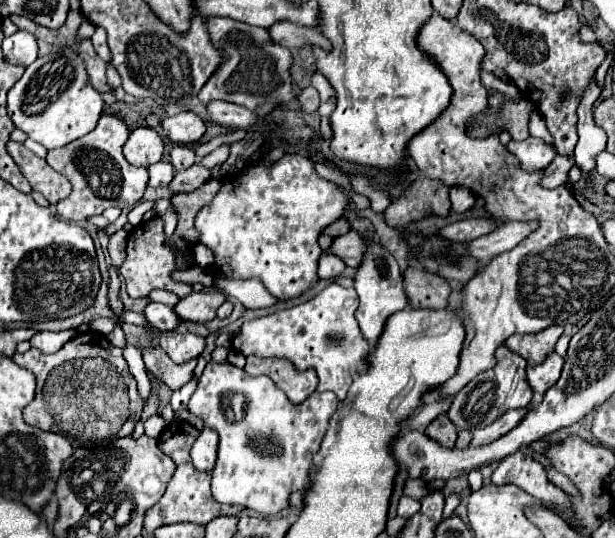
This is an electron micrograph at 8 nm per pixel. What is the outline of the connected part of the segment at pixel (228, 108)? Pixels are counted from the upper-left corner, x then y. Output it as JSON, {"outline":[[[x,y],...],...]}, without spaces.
{"outline":[[[211,101],[211,103],[207,103],[205,109],[207,109],[211,121],[215,121],[219,125],[227,125],[231,129],[247,129],[247,127],[253,127],[255,123],[259,123],[257,115],[253,115],[249,109],[235,105],[235,103]]]}

